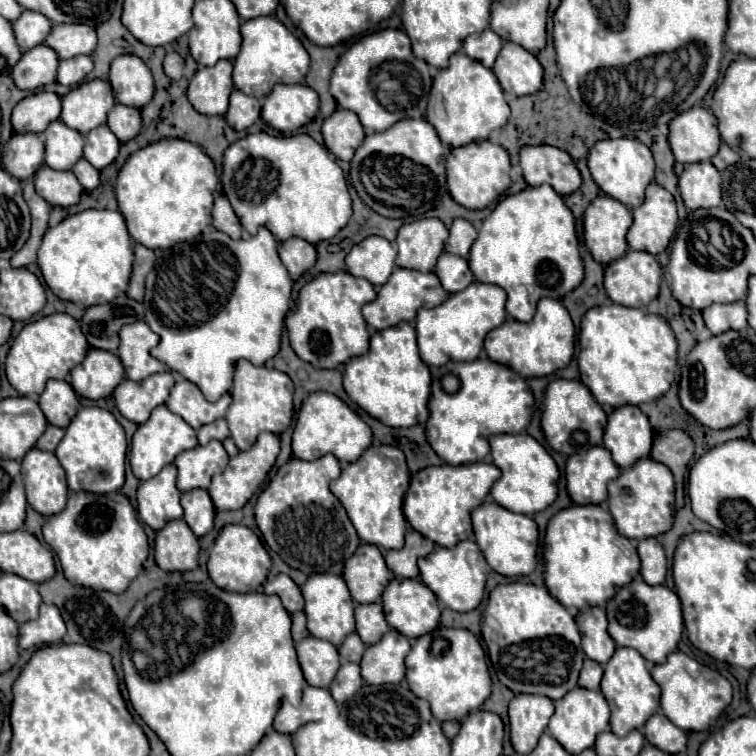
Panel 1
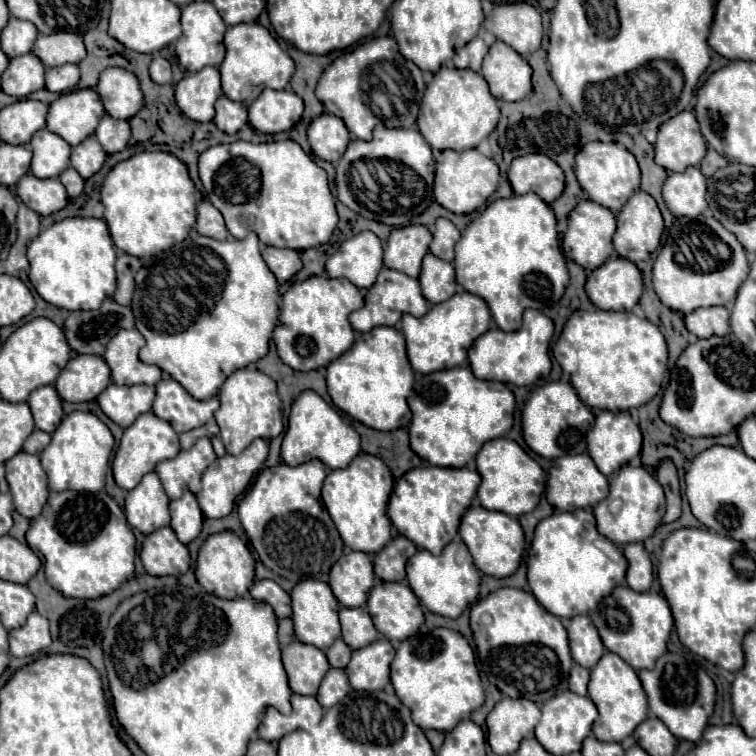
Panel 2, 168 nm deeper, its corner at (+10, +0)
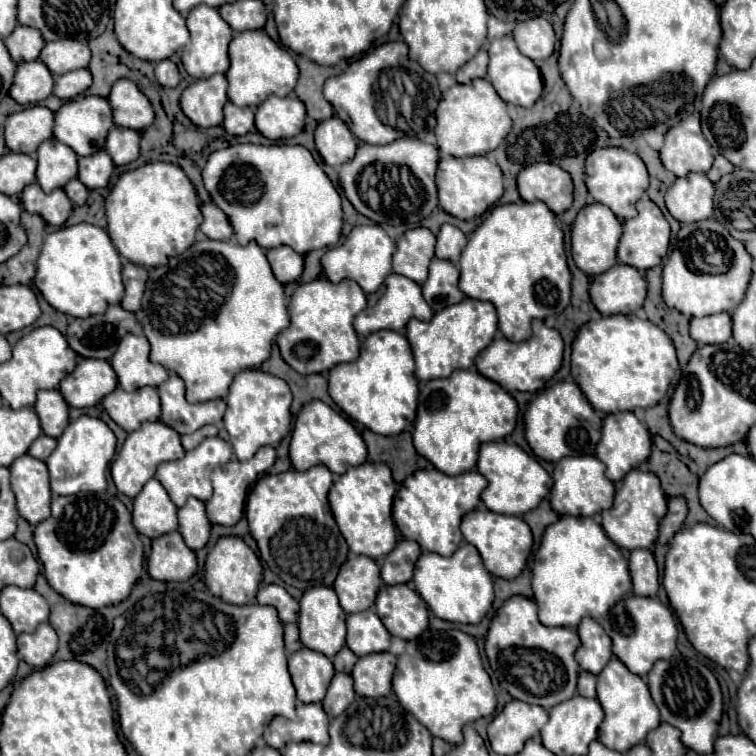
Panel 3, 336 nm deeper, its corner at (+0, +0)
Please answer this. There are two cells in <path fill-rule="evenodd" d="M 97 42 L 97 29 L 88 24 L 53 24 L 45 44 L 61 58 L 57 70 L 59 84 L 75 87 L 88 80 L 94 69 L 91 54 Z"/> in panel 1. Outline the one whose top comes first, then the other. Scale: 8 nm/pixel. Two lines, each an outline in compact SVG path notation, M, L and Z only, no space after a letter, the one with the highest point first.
M53 24L45 44L61 59L91 55L97 48L97 29L88 24Z
M91 55L73 56L70 59L60 59L57 70L59 84L75 87L88 80L88 75L94 69Z

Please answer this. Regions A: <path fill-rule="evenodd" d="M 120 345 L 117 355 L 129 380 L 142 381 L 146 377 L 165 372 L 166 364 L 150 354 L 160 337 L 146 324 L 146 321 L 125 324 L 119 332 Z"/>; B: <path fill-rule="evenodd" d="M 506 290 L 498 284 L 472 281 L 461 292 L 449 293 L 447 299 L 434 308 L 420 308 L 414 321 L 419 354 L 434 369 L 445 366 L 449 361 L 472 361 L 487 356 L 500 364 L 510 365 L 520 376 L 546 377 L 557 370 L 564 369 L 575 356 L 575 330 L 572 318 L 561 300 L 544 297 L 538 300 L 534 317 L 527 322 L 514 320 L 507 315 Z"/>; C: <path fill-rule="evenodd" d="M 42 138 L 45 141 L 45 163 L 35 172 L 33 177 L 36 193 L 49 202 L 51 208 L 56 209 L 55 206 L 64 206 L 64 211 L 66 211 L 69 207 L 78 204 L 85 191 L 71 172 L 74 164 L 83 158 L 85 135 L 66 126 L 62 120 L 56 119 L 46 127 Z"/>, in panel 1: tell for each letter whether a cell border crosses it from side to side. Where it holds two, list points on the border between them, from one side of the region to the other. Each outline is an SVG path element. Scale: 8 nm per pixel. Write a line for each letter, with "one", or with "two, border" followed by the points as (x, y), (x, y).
A: one
B: two, border (508, 316), (485, 335), (482, 345), (484, 353)
C: two, border (44, 163), (58, 169), (70, 170)

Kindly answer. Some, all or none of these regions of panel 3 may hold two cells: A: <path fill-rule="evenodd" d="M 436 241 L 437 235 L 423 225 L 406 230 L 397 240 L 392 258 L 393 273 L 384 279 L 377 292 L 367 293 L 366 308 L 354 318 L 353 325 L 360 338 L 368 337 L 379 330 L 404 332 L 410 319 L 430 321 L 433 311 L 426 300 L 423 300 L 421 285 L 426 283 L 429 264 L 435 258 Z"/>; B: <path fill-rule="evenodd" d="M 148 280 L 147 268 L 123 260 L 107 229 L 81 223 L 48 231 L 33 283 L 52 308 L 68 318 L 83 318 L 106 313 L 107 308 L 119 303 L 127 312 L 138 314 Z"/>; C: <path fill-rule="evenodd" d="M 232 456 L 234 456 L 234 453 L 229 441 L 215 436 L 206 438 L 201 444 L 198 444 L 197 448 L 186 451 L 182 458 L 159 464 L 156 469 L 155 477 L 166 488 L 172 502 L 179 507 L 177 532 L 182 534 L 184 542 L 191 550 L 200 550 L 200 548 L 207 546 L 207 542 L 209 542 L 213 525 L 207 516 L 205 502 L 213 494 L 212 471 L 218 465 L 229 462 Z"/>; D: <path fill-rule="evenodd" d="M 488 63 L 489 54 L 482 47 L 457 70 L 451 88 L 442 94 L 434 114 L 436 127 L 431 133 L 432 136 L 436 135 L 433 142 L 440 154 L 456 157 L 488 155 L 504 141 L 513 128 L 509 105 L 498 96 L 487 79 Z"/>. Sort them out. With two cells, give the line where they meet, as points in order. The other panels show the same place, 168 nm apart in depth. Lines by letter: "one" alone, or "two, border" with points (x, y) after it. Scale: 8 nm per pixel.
A: two, border (393, 273), (405, 275), (420, 285)
B: two, border (124, 260), (121, 267), (121, 280), (124, 288), (121, 302)
C: two, border (204, 503), (201, 499), (191, 496), (179, 507)
D: two, border (486, 79), (475, 77), (467, 83), (454, 82)

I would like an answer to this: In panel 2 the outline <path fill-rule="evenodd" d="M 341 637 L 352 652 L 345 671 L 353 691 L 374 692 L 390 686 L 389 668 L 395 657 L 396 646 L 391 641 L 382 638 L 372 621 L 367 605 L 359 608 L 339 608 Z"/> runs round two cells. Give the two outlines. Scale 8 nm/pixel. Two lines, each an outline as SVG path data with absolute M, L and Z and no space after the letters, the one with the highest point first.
M367 605L359 608L339 608L341 637L351 650L359 650L381 638Z
M379 638L369 646L353 650L345 671L353 691L374 692L390 686L389 668L396 646Z

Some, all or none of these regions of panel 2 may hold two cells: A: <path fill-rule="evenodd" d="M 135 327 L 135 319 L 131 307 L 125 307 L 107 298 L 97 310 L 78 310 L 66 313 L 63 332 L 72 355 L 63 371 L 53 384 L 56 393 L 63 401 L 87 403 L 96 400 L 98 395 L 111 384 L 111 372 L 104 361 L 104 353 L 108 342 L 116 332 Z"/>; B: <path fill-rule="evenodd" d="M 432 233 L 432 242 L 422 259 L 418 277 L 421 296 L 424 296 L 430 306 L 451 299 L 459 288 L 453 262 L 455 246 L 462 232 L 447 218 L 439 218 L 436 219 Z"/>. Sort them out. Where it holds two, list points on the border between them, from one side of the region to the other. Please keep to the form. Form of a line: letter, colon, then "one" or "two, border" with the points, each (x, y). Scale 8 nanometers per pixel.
A: two, border (72, 354), (94, 354), (102, 357)
B: two, border (429, 251), (441, 259), (452, 263)

